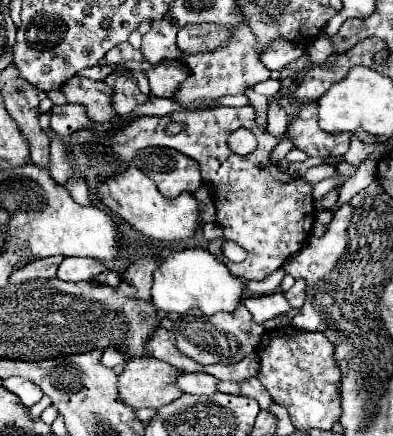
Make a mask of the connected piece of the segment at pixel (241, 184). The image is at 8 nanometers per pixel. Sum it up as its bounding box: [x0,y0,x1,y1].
[85,106,315,280]

